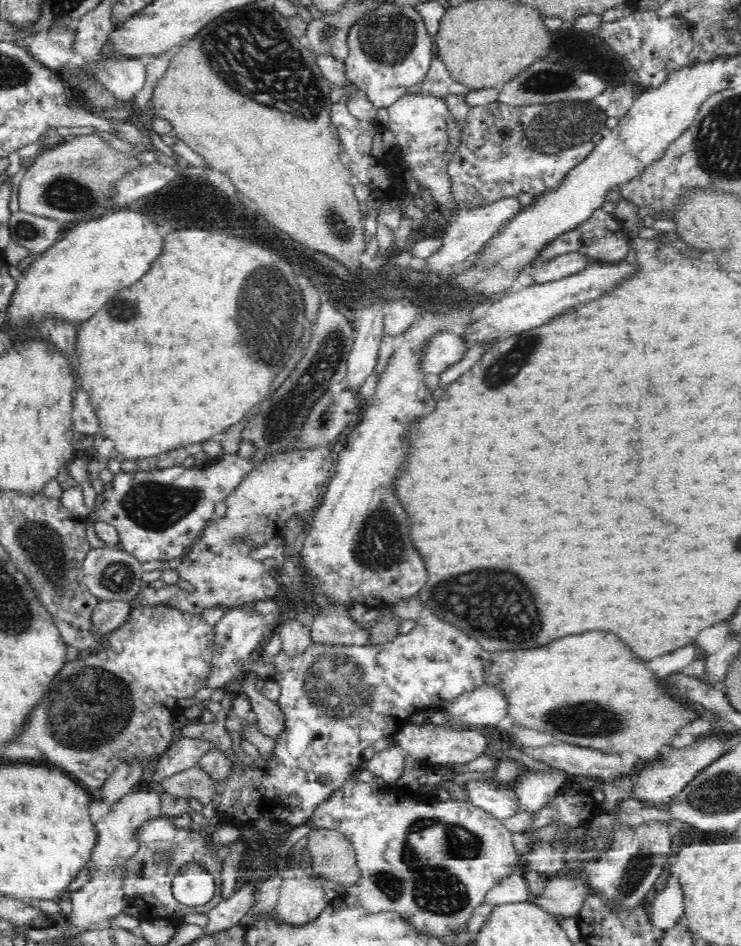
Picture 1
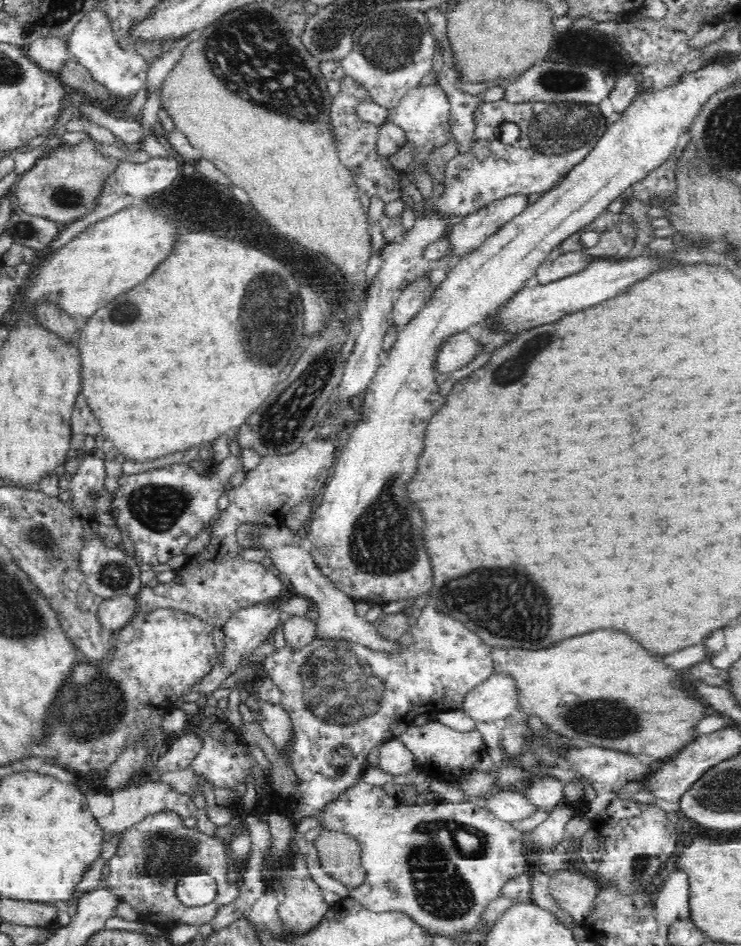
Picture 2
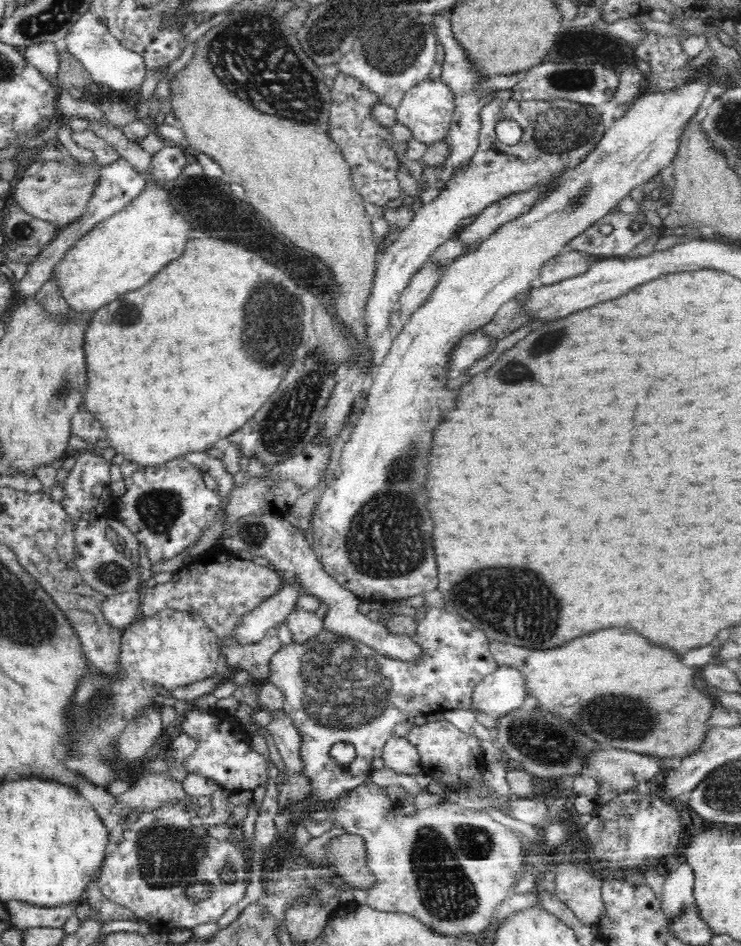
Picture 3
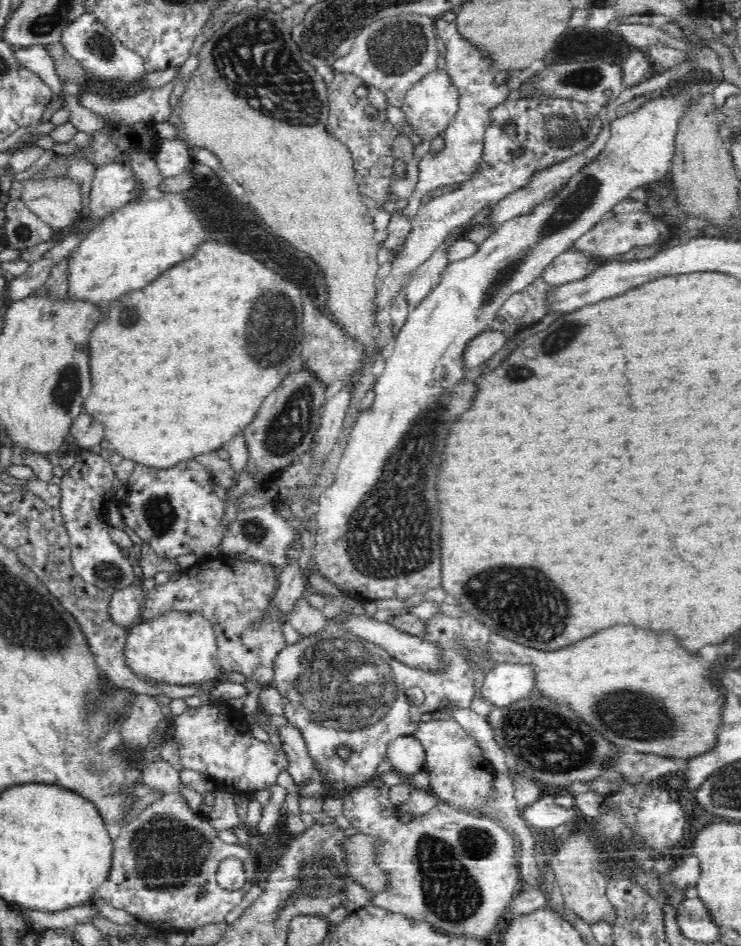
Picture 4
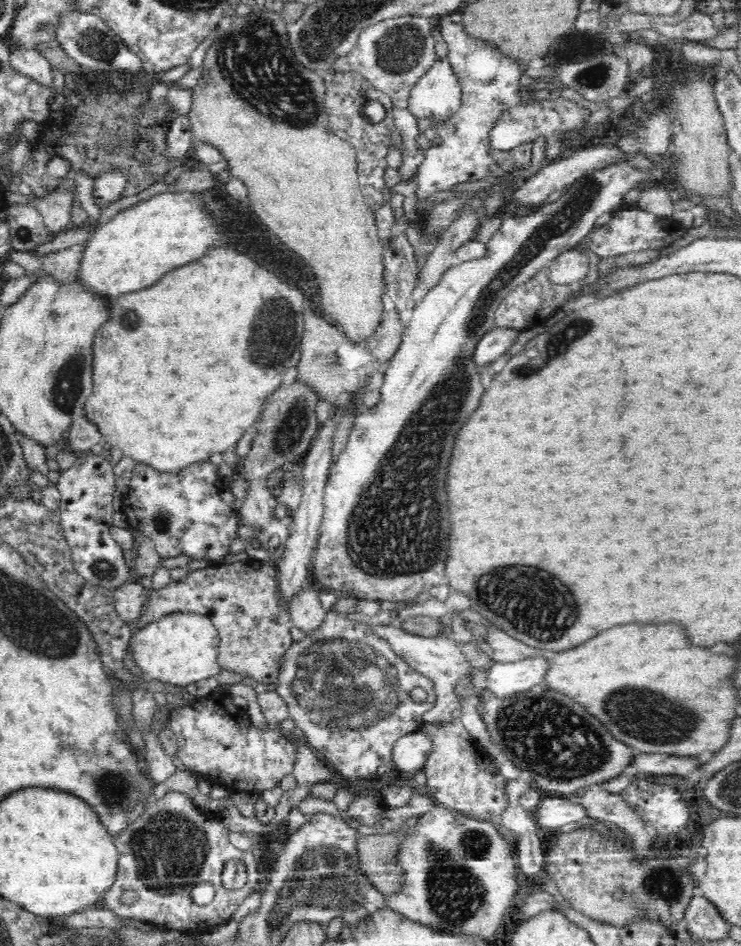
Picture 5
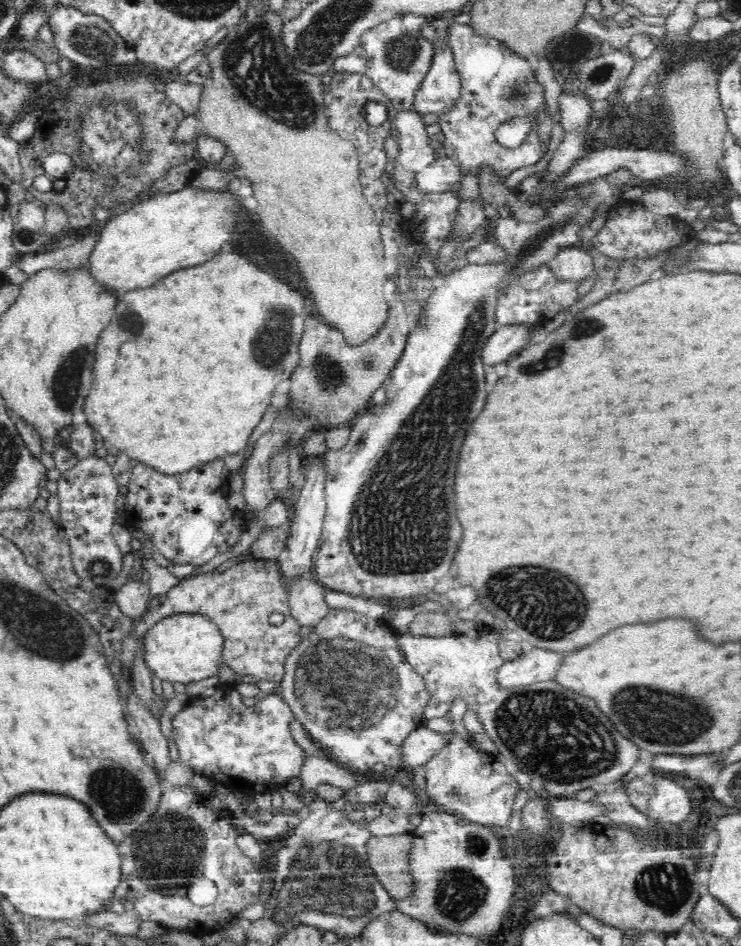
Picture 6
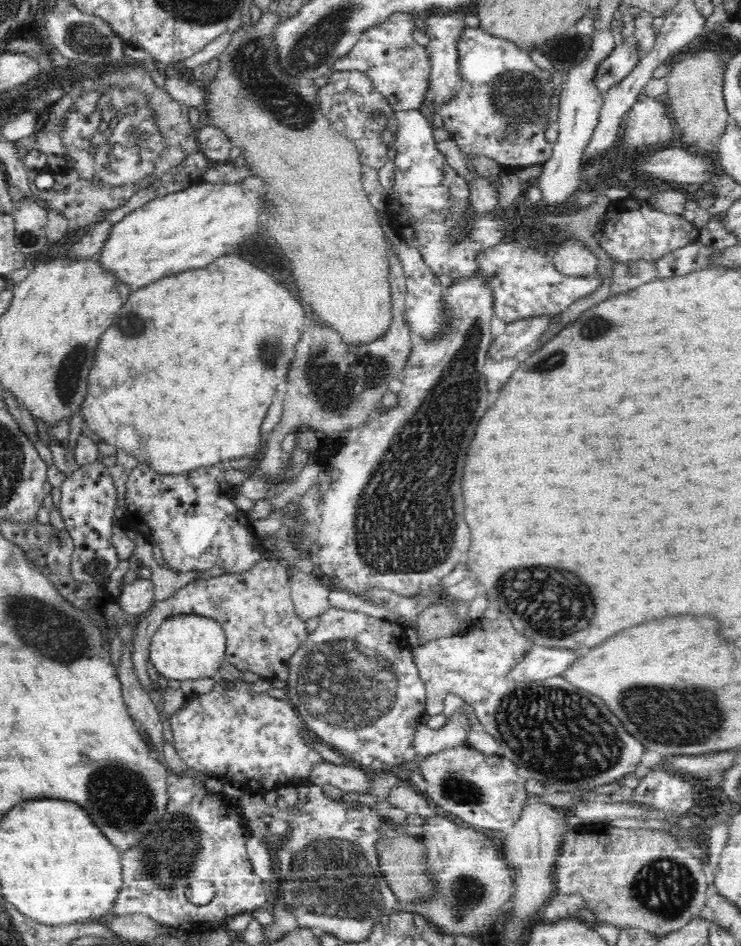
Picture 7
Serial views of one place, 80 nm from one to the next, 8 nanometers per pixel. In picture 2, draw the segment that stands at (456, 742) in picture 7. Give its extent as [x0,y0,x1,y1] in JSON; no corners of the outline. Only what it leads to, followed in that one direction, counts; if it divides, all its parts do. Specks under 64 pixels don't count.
[377,738,418,779]

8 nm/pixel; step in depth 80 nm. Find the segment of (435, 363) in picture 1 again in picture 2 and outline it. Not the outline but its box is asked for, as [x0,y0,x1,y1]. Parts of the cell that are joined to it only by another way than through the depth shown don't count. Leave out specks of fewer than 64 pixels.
[436,332,484,373]

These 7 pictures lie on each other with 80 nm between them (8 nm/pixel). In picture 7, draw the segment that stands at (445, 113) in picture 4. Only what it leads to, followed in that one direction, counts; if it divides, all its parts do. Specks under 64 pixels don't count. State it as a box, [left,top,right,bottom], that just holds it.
[421,9,473,111]

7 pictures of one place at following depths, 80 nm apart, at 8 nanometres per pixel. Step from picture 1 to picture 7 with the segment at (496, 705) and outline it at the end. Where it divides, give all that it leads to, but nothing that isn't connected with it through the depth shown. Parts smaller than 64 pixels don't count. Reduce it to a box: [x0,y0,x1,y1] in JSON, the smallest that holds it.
[510,645,580,681]

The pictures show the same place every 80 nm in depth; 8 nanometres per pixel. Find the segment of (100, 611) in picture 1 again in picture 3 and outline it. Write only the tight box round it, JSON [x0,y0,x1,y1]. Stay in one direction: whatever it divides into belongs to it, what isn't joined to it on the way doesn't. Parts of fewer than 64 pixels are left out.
[102,588,142,629]

